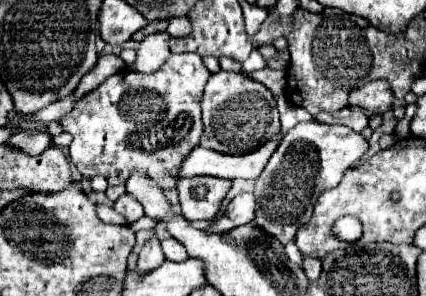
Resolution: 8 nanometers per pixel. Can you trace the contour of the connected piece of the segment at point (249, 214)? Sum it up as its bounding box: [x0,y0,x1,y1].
[207,193,257,233]

